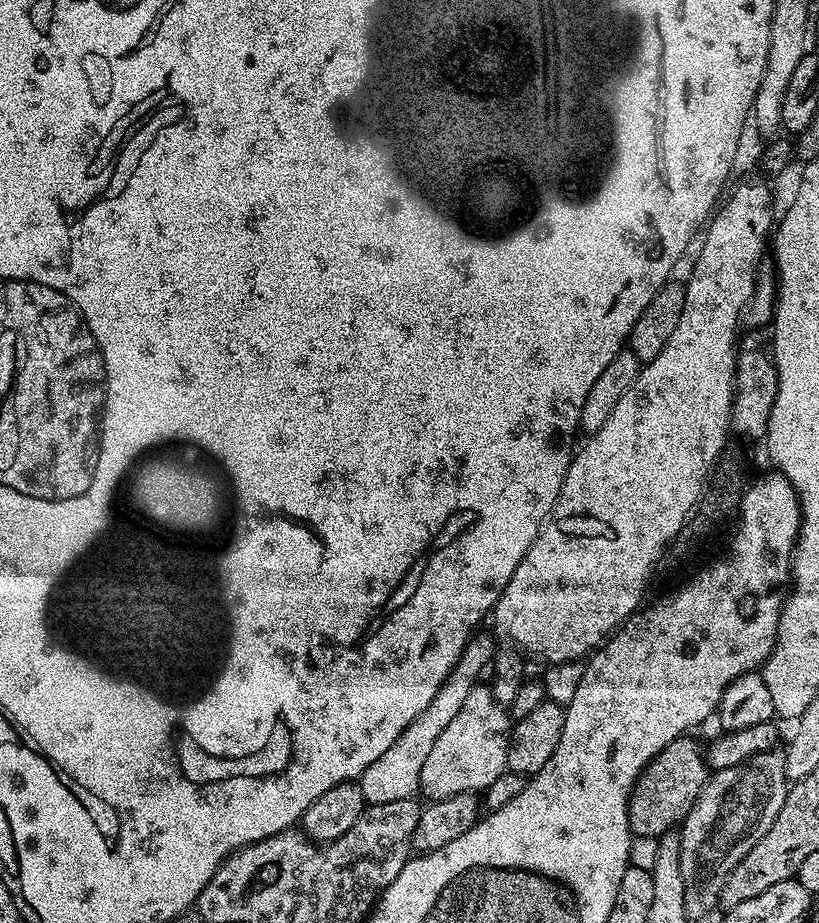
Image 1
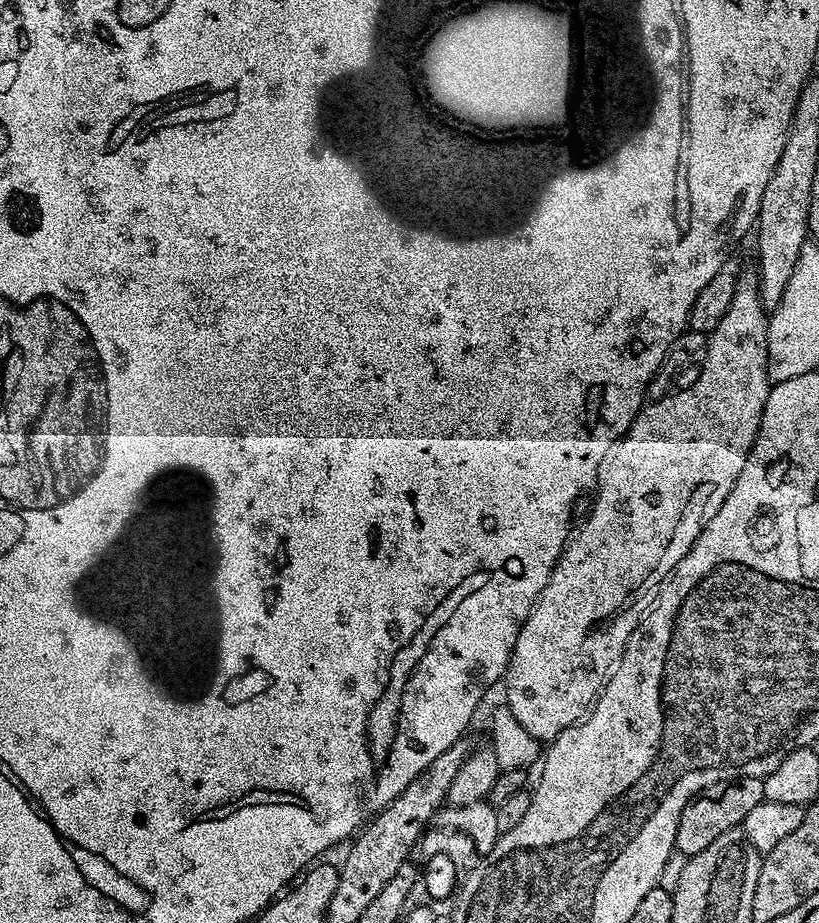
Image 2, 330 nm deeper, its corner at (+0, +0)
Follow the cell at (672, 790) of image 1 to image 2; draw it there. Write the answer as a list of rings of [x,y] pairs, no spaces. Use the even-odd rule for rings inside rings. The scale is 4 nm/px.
[[[742,776],[739,780],[730,780],[712,784],[682,810],[678,818],[675,851],[687,856],[697,856],[714,838],[718,838],[731,828],[743,825],[746,814],[754,810],[754,806],[765,803],[764,781],[759,776]]]

